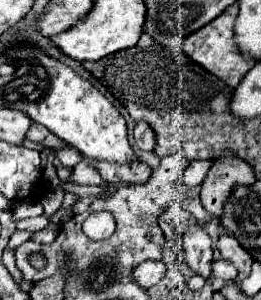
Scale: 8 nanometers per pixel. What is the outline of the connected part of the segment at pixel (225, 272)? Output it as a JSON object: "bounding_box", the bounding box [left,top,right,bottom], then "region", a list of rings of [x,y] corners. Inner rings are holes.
{"bounding_box":[211,259,237,279],"region":[[[213,259],[211,261],[211,275],[213,277],[221,277],[221,279],[235,279],[237,277],[237,269],[225,259]]]}

